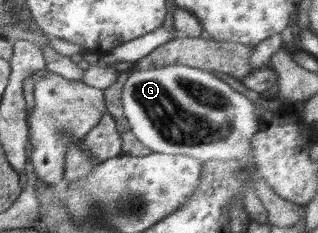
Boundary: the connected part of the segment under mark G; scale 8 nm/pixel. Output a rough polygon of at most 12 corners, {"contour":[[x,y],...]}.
{"contour":[[186,64],[131,70],[152,152],[253,167],[255,104]]}

